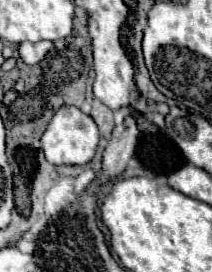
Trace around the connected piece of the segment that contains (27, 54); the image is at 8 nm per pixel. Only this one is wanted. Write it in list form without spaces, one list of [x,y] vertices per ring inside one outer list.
[[[23,41],[19,45],[19,57],[23,59],[23,63],[27,65],[37,65],[39,61],[45,59],[45,55],[53,49],[53,43],[51,41],[37,41],[37,43],[31,43],[31,41]]]

